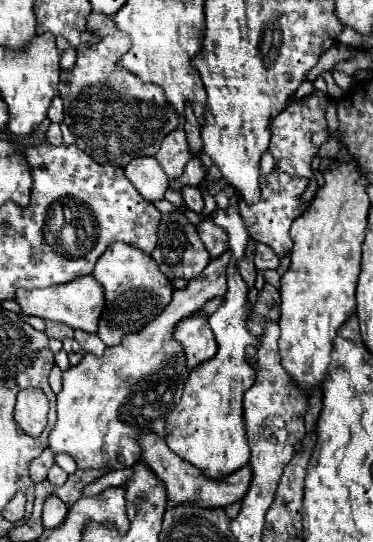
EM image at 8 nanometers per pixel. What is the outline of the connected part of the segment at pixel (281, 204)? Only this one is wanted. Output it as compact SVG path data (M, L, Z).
M272 172L268 178L262 178L260 182L260 202L258 204L242 204L240 214L248 228L248 234L252 238L262 238L266 246L270 246L278 256L284 256L292 250L292 238L290 238L290 226L292 222L306 210L306 206L300 202L300 194L306 190L308 178L292 178L282 172Z

